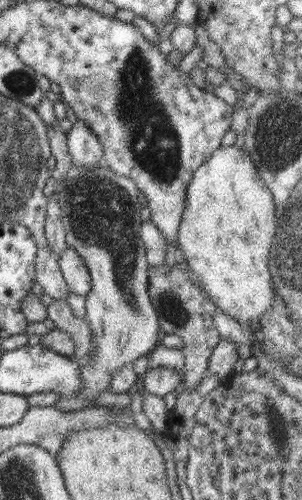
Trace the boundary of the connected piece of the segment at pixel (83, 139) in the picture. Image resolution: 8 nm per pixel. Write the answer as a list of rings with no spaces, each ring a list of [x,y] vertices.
[[[76,120],[67,132],[67,148],[76,167],[91,170],[107,166],[101,143],[82,120]]]

